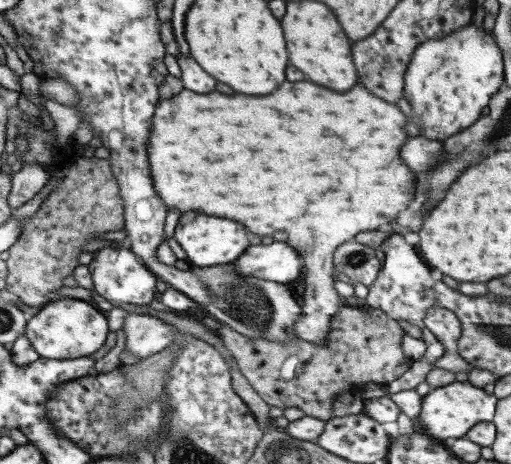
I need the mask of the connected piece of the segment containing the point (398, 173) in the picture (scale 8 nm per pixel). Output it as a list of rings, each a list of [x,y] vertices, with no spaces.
[[[283,81],[275,89],[275,93],[269,93],[265,97],[247,97],[247,95],[227,97],[217,91],[203,95],[203,93],[193,93],[193,91],[183,89],[181,93],[173,95],[169,99],[157,101],[155,113],[151,119],[151,135],[147,139],[147,161],[149,161],[149,169],[151,169],[153,189],[159,195],[165,209],[177,209],[179,213],[185,213],[185,211],[201,213],[203,211],[213,217],[227,217],[231,221],[239,221],[253,235],[271,237],[275,241],[283,241],[290,245],[302,259],[304,270],[302,280],[305,284],[302,295],[303,313],[309,315],[309,313],[321,311],[325,315],[333,315],[343,306],[339,302],[339,295],[333,288],[332,255],[335,248],[353,239],[359,231],[371,231],[383,223],[389,223],[389,219],[393,219],[399,211],[403,211],[407,207],[409,199],[413,199],[413,177],[409,175],[409,169],[399,159],[399,145],[403,145],[403,141],[405,141],[403,123],[405,123],[405,117],[399,113],[397,107],[387,105],[385,101],[379,101],[377,97],[369,95],[365,89],[359,89],[359,87],[351,87],[349,91],[345,91],[341,95],[341,93],[335,93],[329,89],[321,89],[319,85],[313,85],[307,81],[297,81],[297,83]]]

